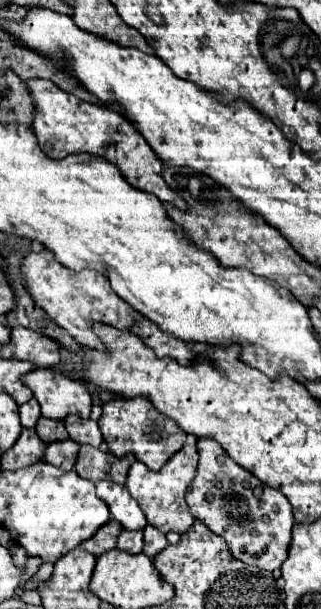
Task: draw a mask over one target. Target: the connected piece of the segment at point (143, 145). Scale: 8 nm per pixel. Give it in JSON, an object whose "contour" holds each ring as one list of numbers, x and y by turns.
{"contour":[[29,79,29,91,35,101,35,119,33,119,33,133,39,139,39,147,53,159,63,159,73,153,91,153,97,157,107,159,109,163,117,165,121,175,129,185,139,191,153,193,163,203,171,203,181,211,189,211,185,199,169,189,169,185,161,179,163,163,143,139,143,135,117,111,109,109,107,105,95,105,83,101,71,93,61,91,49,79]]}

